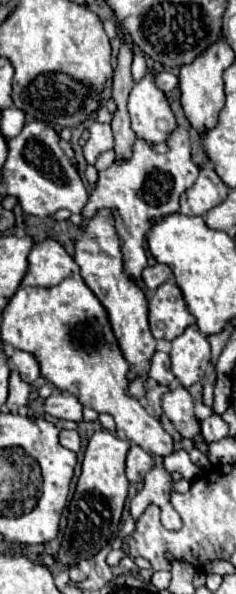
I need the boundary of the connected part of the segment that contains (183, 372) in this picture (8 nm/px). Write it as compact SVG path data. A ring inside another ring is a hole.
M187 327L183 335L173 339L171 371L183 383L183 387L201 381L209 367L209 361L209 343L195 327Z

